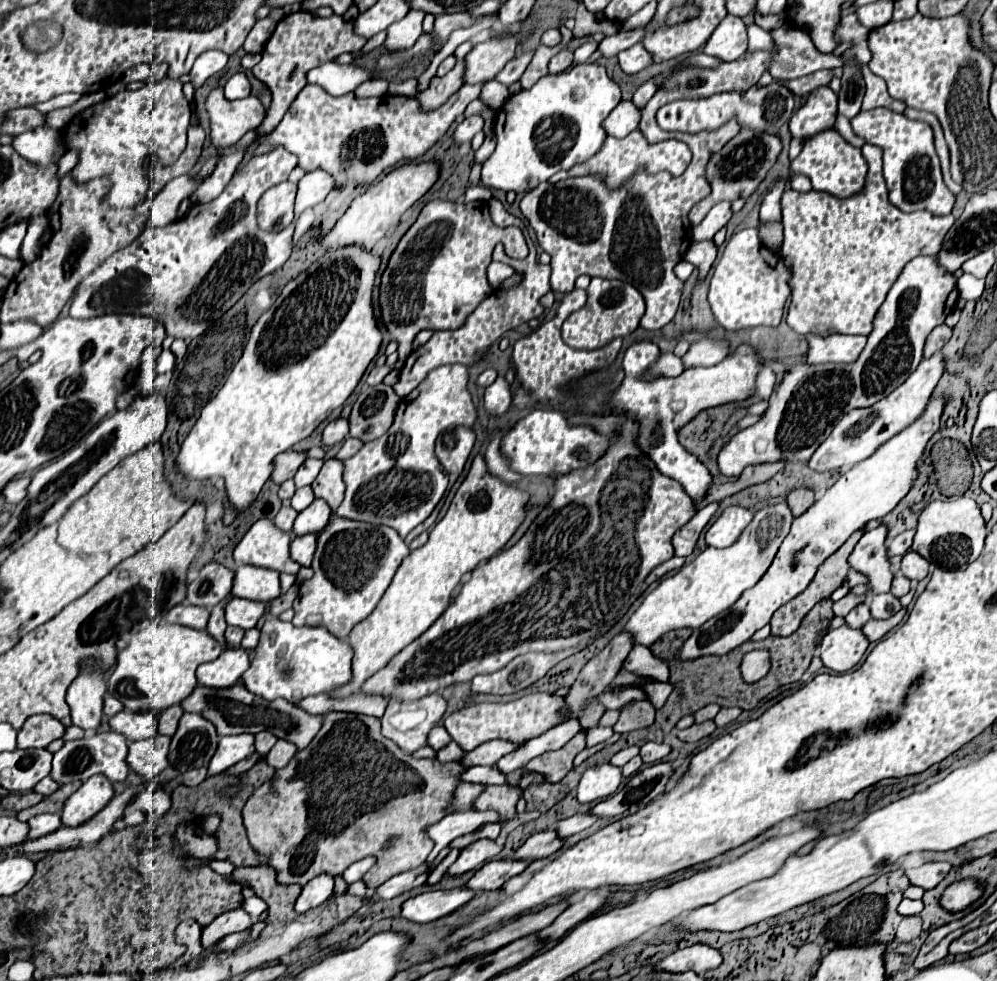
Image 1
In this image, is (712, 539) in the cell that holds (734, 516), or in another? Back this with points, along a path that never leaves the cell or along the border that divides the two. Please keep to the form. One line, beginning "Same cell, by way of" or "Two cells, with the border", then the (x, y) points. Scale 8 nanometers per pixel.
Same cell, by way of (725, 530)

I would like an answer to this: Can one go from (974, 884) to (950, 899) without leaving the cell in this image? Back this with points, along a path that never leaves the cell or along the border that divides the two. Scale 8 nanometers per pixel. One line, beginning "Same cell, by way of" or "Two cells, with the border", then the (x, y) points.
Same cell, by way of (962, 894)

